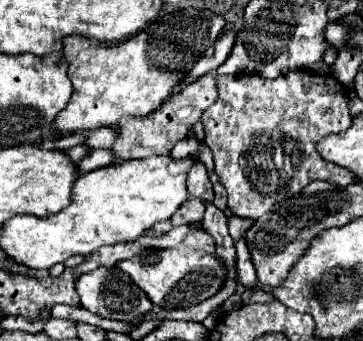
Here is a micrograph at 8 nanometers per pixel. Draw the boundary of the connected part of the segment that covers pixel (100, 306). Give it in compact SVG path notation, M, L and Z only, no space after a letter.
M100 266L92 272L80 274L80 280L76 280L76 292L80 294L82 308L86 308L94 314L100 314L104 318L120 320L120 322L132 322L152 310L152 302L148 300L148 296L118 266L112 266L112 268Z

